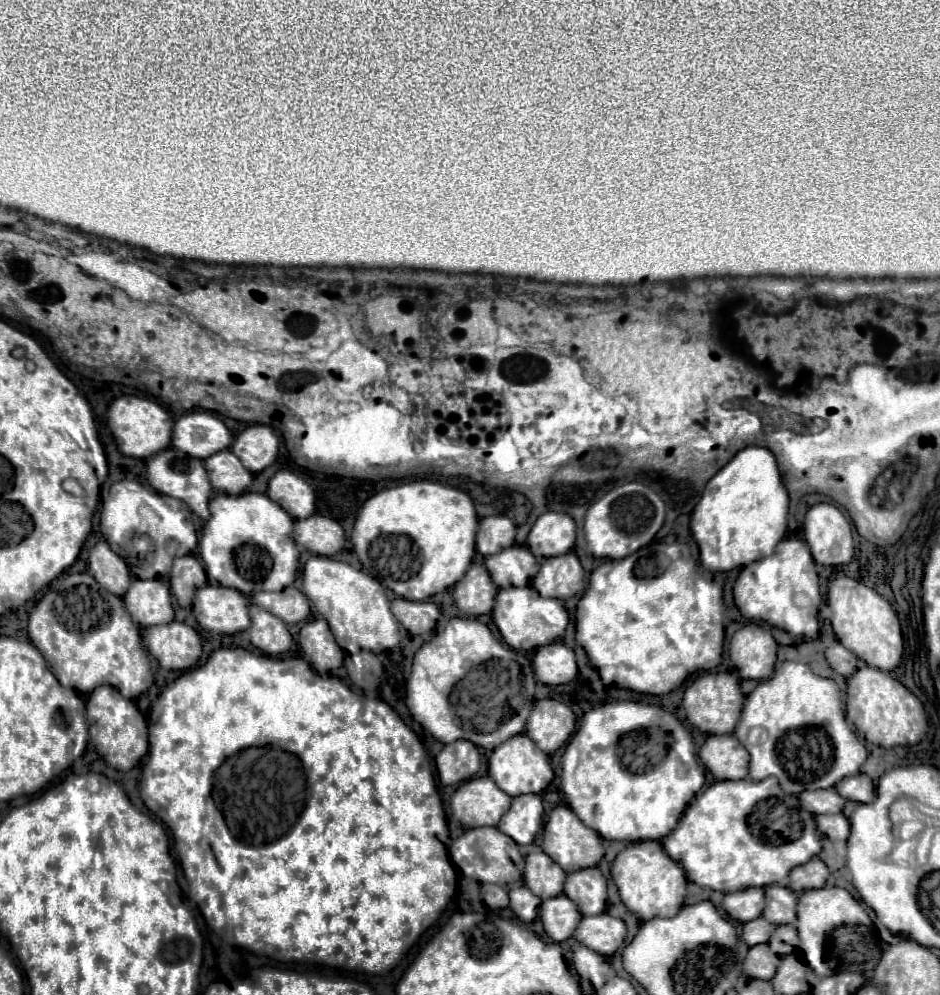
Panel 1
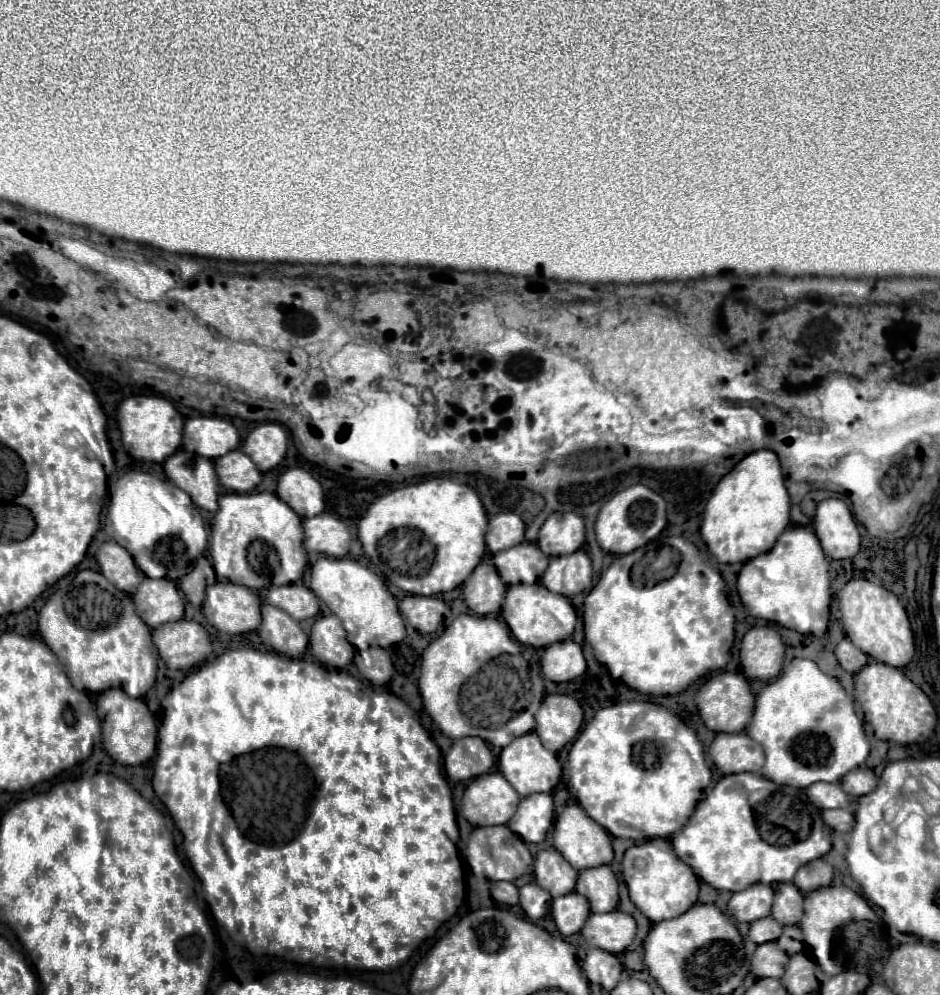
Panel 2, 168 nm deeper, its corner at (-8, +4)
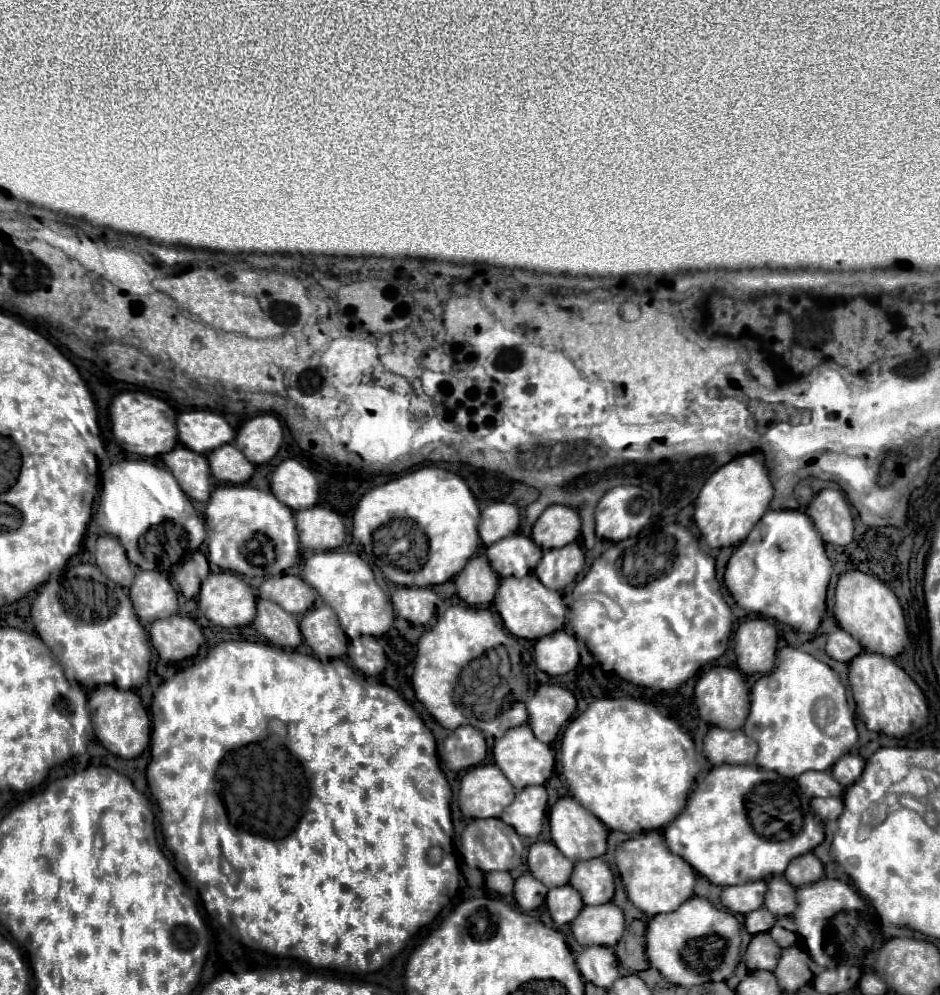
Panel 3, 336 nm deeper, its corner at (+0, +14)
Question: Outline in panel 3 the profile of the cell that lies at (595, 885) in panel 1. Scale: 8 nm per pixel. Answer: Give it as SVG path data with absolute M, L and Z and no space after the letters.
M601 857L577 861L569 883L579 891L585 905L603 905L615 893L613 871Z

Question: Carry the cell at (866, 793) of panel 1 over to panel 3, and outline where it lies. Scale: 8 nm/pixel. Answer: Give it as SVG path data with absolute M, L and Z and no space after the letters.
M845 753L845 757L841 757L833 767L831 767L831 775L843 785L851 785L859 779L859 775L863 773L865 767L865 759L861 755L855 753Z

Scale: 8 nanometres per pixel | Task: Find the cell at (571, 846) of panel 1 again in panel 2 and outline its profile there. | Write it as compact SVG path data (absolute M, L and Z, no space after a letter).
M577 803L567 805L557 817L553 827L553 847L561 851L561 855L565 855L565 859L569 859L569 863L573 863L573 869L577 871L607 865L613 861L611 835L599 823L589 819L589 815L585 815L585 811Z

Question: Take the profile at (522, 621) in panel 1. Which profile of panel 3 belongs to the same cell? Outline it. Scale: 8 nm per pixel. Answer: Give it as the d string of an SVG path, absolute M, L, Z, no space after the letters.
M535 575L527 577L505 577L501 579L501 587L495 595L495 607L503 619L505 629L521 639L535 641L537 637L545 637L545 633L555 633L565 625L565 603L559 591L547 589Z

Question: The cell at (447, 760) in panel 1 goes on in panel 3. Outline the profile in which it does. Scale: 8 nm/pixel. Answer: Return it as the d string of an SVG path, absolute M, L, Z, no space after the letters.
M471 725L455 729L445 739L443 747L443 759L447 769L451 771L463 771L473 765L479 765L485 759L485 753L487 753L485 737L479 729L473 729Z

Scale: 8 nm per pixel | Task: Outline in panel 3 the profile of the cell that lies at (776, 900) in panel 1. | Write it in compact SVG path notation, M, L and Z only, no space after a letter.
M773 875L767 879L767 895L765 895L765 909L769 909L775 917L793 915L797 901L795 901L795 887L789 885L781 875Z

